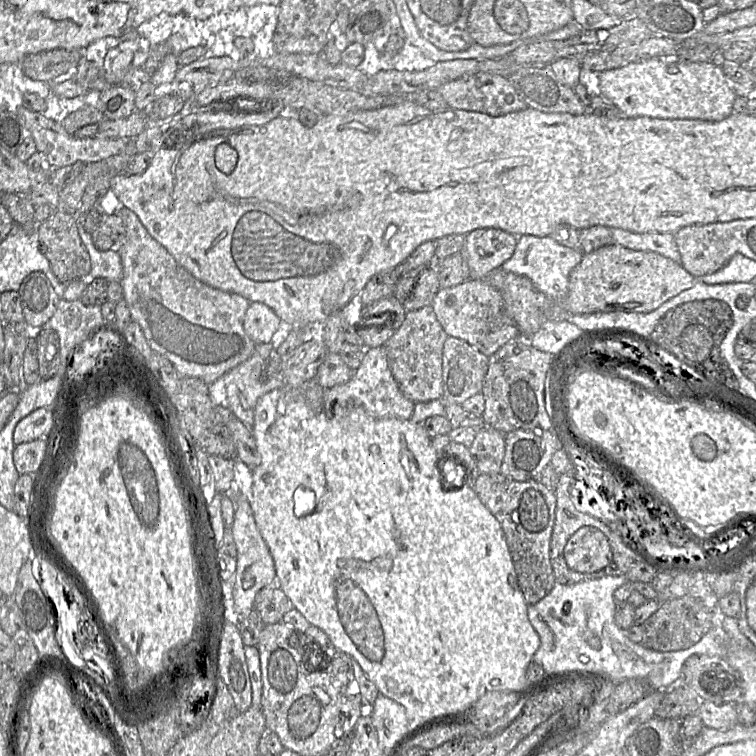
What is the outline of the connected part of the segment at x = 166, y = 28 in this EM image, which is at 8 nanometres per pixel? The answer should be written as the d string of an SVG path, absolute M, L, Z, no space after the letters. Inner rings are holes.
M162 13L144 22L137 28L137 33L146 38L151 48L163 43L171 35L179 33L188 24L190 17L184 14Z

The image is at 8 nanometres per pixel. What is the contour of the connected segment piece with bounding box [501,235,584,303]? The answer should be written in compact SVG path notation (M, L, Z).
M523 235L517 238L516 249L512 257L503 263L501 268L526 276L538 291L544 293L554 303L561 302L568 293L570 273L582 261L584 253L563 246L550 236Z

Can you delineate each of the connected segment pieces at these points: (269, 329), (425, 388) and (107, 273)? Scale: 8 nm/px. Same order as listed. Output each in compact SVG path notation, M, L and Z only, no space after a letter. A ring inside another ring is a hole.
M250 302L243 320L247 336L257 345L272 344L280 318L263 302Z
M426 305L408 311L401 326L383 345L389 368L399 389L414 403L442 398L442 352L447 337L432 305Z
M82 219L79 222L78 231L90 255L90 259L91 259L90 278L104 278L108 281L121 282L123 278L123 265L118 250L116 248L109 249L107 251L100 251L99 249L97 249L93 243L92 235L89 232L87 232L84 226L82 225Z

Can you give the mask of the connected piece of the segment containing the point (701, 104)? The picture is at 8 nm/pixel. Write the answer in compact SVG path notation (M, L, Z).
M654 57L600 73L601 95L611 100L628 118L689 119L721 121L733 113L737 97L727 83L722 67L711 62L691 62L678 57Z

